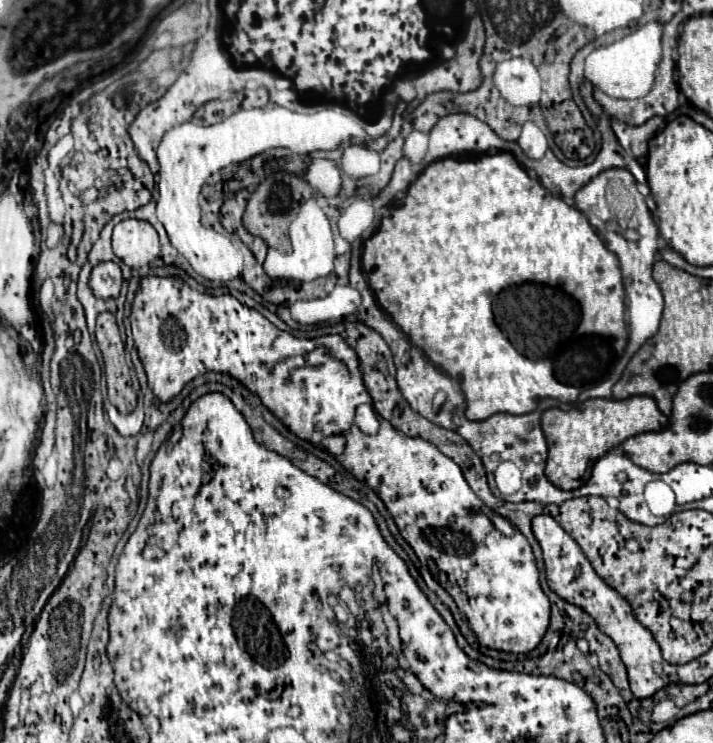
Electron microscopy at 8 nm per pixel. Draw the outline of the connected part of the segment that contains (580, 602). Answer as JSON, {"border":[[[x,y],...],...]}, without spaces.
{"border":[[[549,515],[533,517],[533,535],[543,549],[545,571],[547,571],[547,581],[549,581],[551,591],[555,591],[561,599],[565,599],[577,607],[583,607],[595,619],[599,629],[613,639],[613,643],[617,645],[621,659],[627,667],[629,685],[631,685],[633,695],[637,699],[647,699],[647,697],[653,697],[659,689],[667,687],[669,683],[679,683],[677,679],[661,679],[661,675],[657,675],[653,671],[655,663],[663,663],[657,641],[653,639],[649,629],[645,629],[635,619],[631,605],[593,571],[589,559],[583,555],[581,547],[575,543],[575,539],[569,533],[565,533],[565,529]]]}

